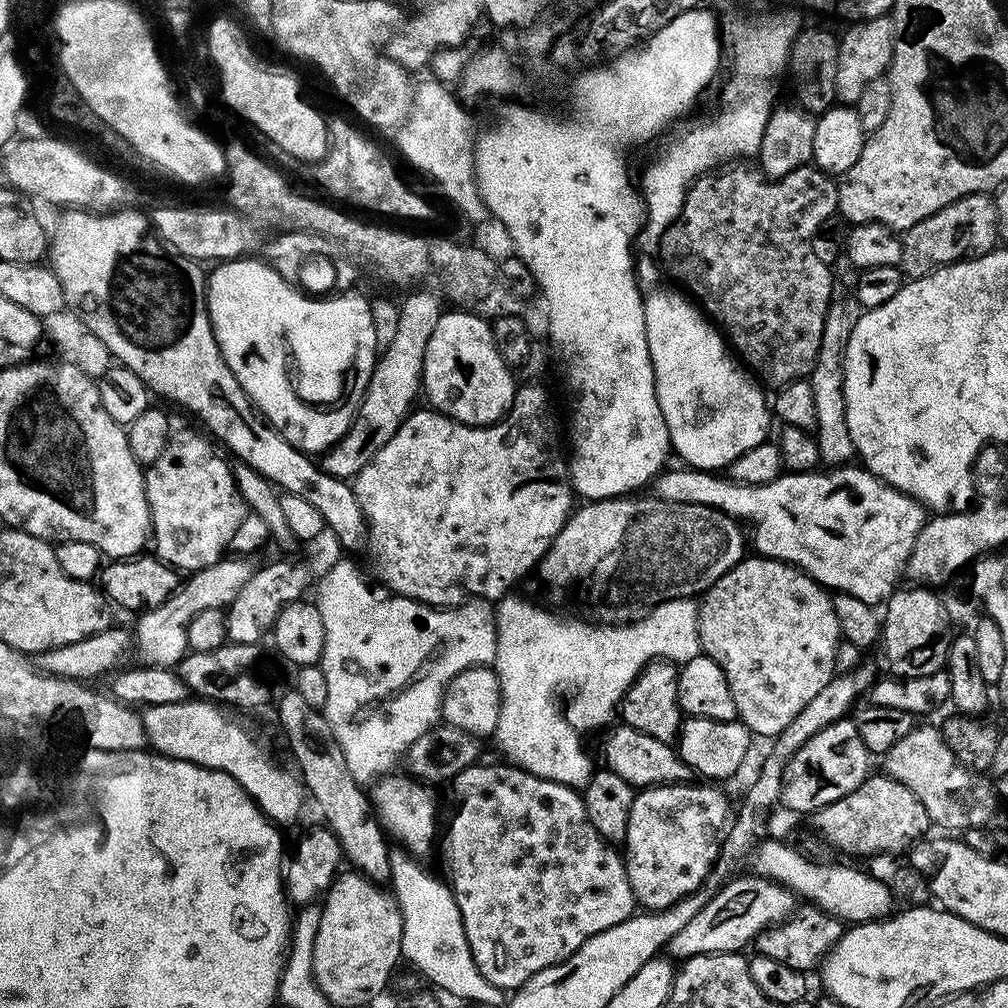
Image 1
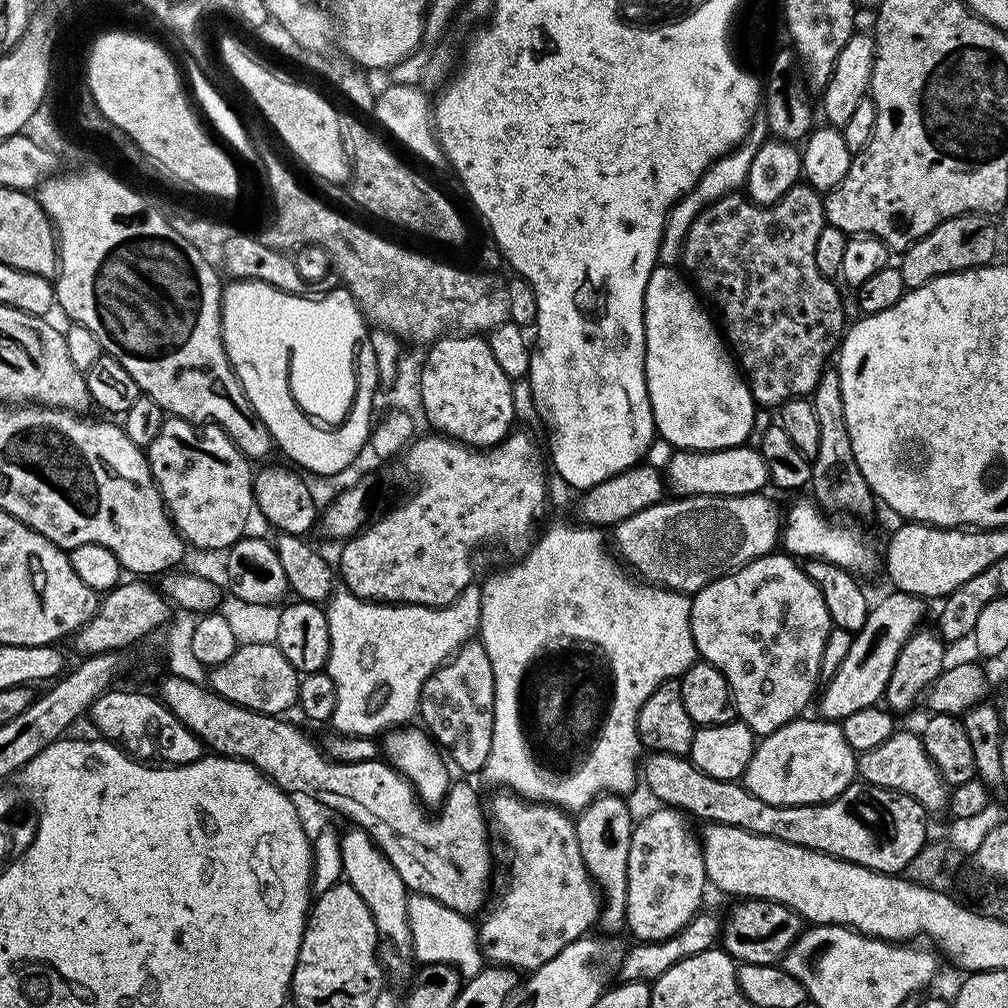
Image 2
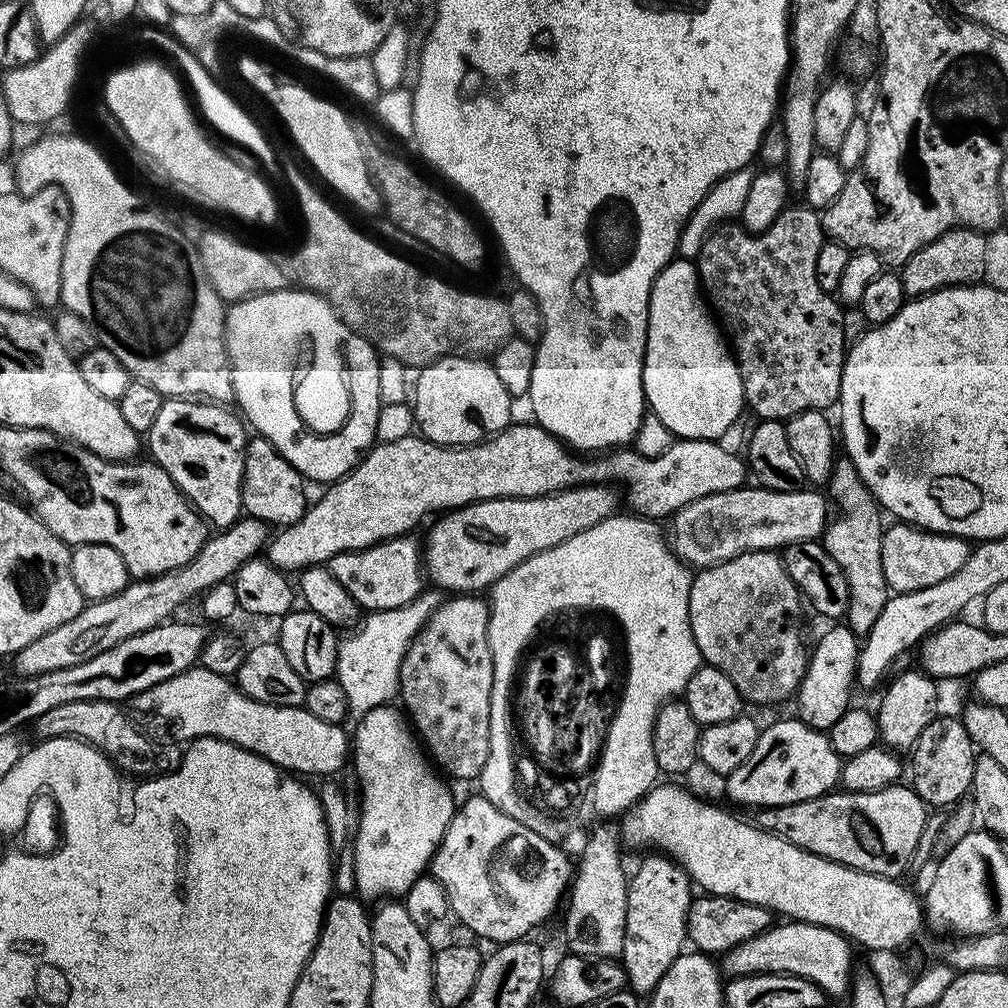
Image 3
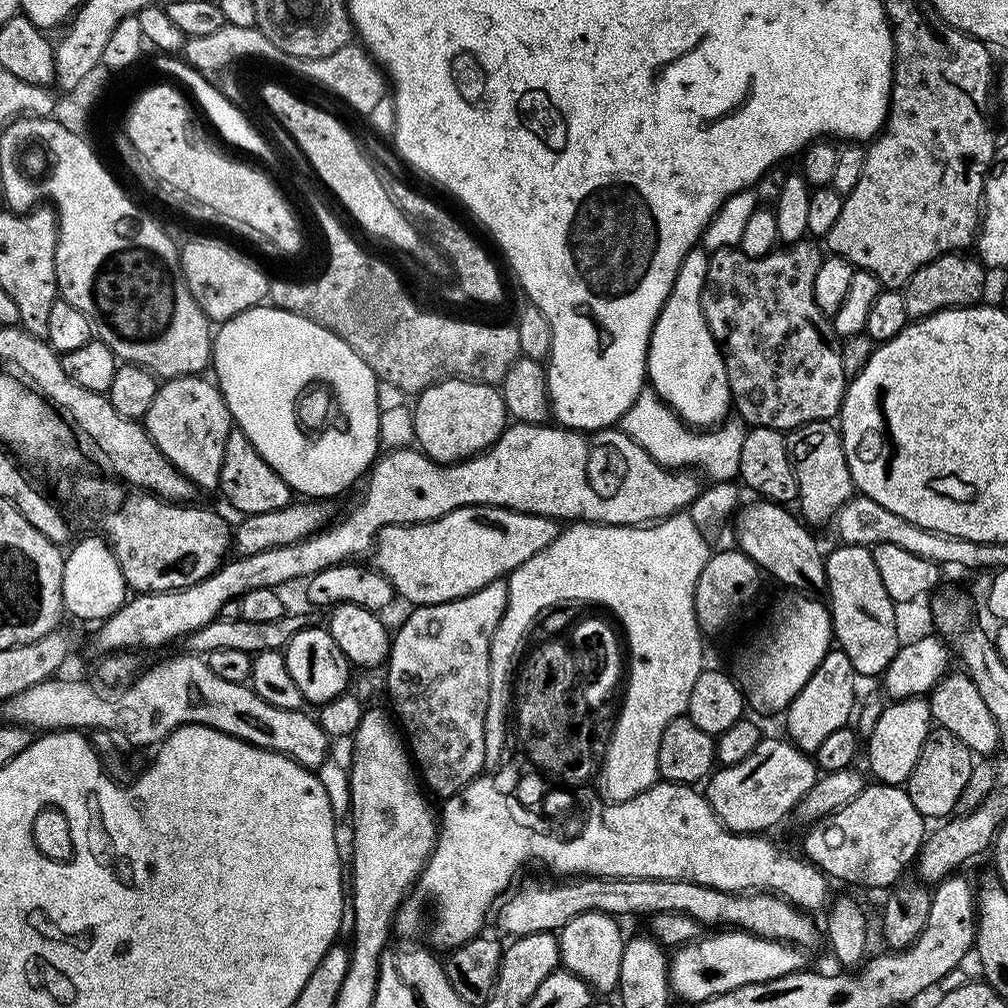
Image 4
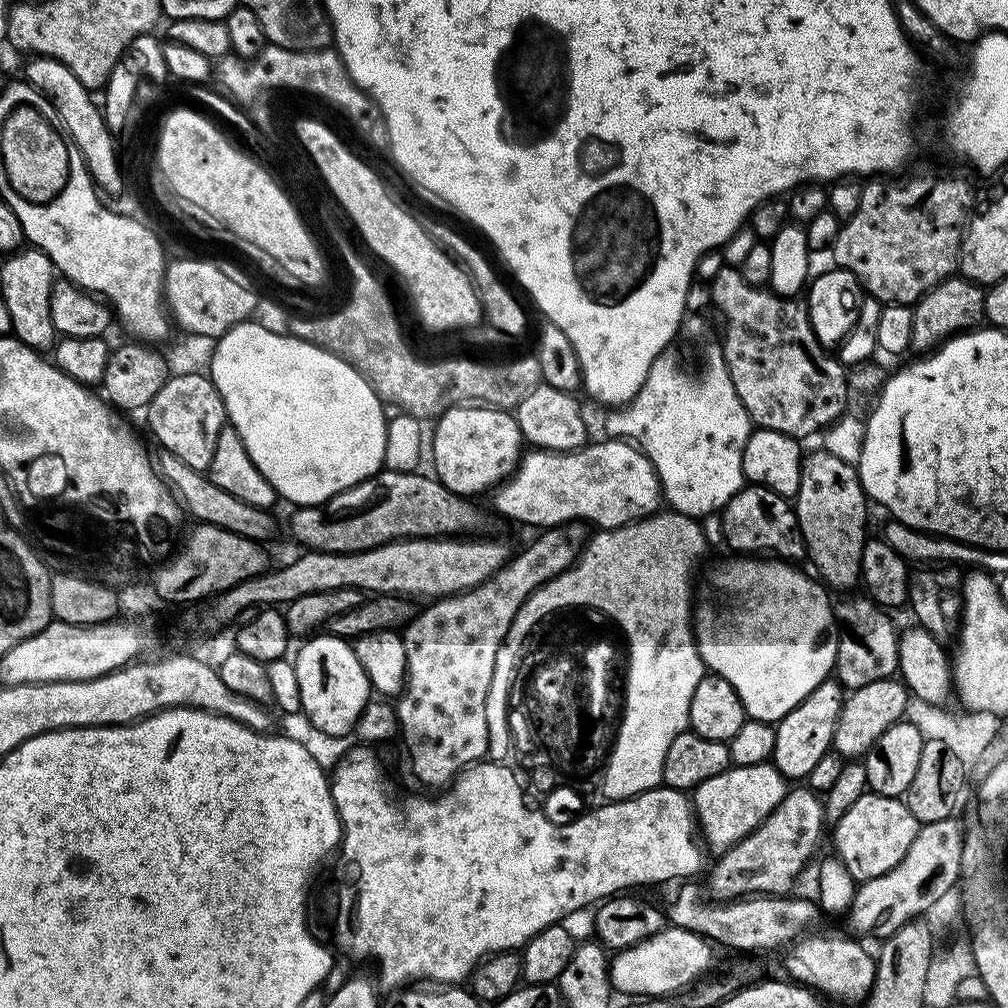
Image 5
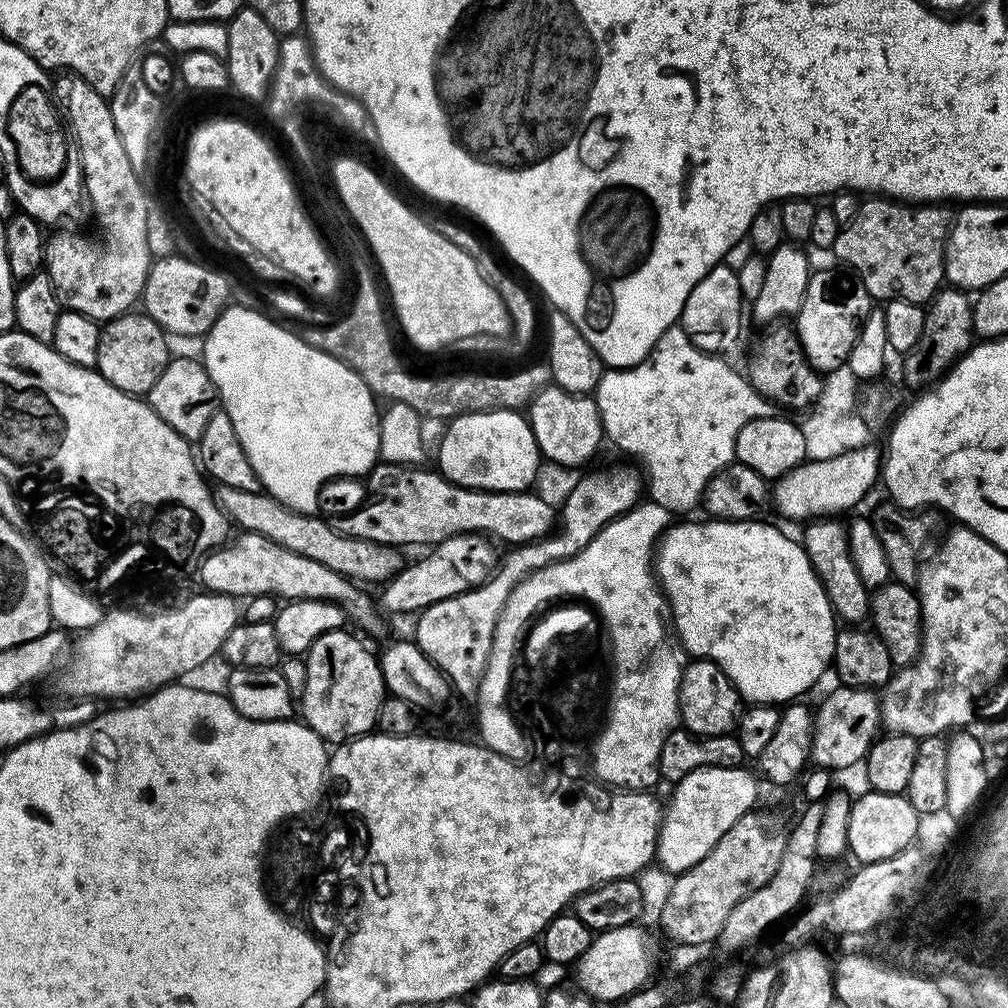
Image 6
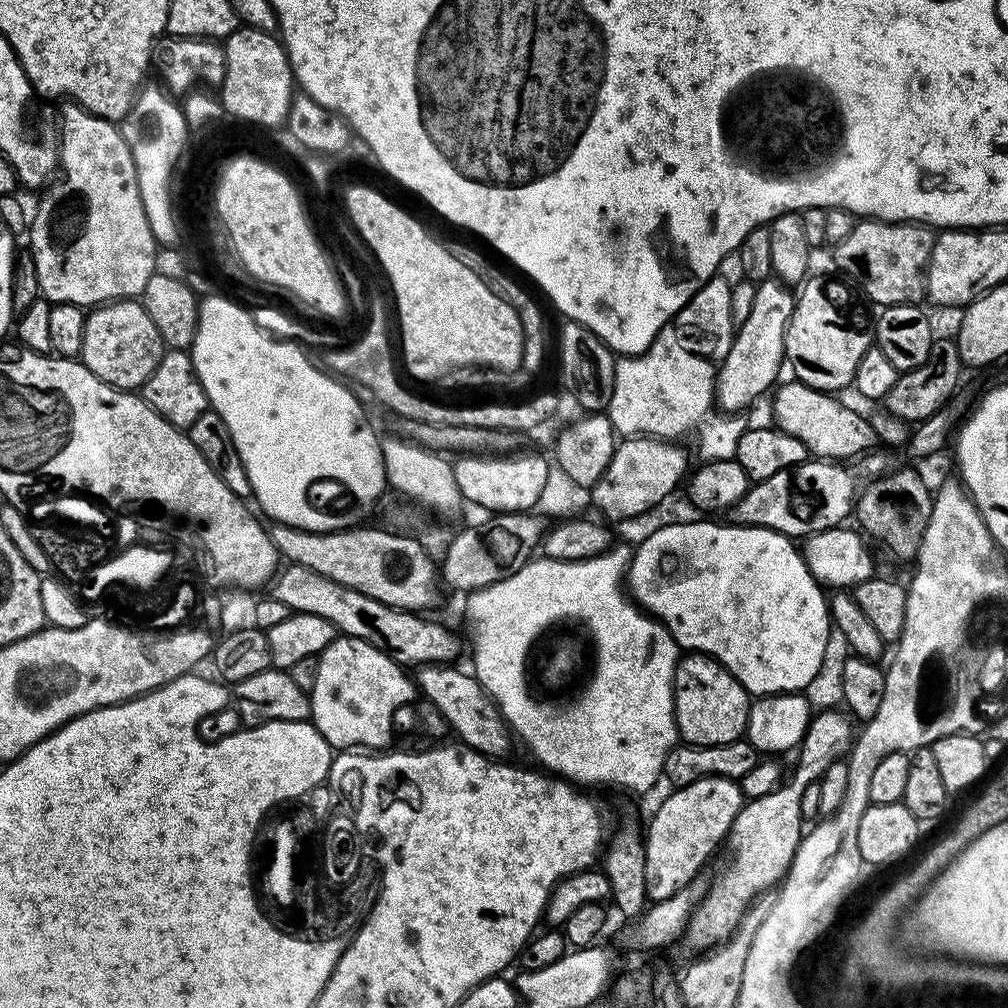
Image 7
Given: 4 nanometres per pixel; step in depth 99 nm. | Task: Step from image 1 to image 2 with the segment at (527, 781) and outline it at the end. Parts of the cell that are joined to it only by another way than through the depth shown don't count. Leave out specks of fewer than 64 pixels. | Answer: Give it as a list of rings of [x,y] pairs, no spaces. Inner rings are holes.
[[[508,790],[497,793],[492,800],[492,808],[490,804],[490,824],[495,835],[497,832],[508,843],[508,848],[512,851],[512,865],[508,868],[508,885],[505,886],[500,901],[483,913],[484,921],[479,921],[480,951],[485,961],[493,965],[531,974],[550,962],[554,954],[566,950],[566,946],[581,939],[587,933],[584,931],[591,924],[597,923],[602,897],[595,880],[586,870],[582,850],[578,850],[576,825],[569,813],[553,808],[551,804],[529,802]]]

